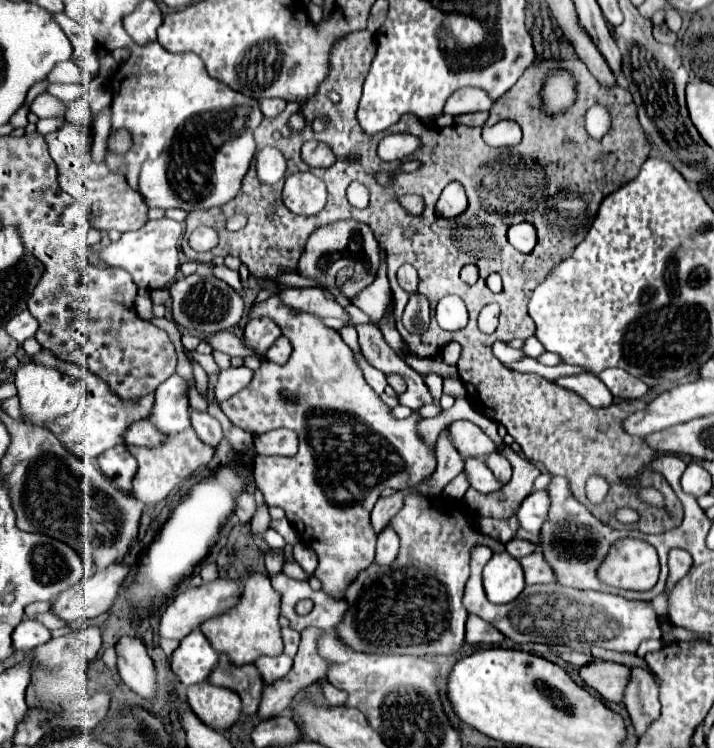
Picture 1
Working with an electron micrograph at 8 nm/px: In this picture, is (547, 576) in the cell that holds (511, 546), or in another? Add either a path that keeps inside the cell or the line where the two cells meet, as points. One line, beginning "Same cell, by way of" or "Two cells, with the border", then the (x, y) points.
Two cells, with the border (519, 560), (522, 557), (525, 557), (526, 555), (531, 555), (532, 553), (534, 553), (534, 551), (538, 550)

